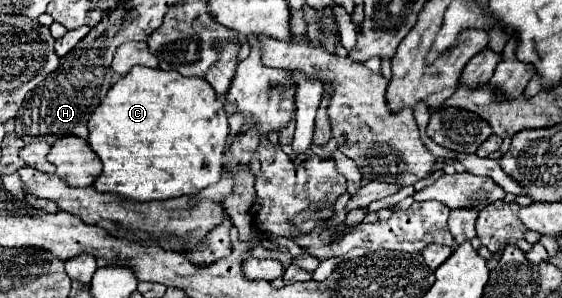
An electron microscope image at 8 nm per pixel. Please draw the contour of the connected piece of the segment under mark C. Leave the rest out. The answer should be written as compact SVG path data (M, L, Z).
M133 67L109 89L87 125L87 143L103 163L103 171L93 183L97 191L115 193L123 199L127 197L131 201L143 203L153 199L195 195L201 189L215 185L221 177L221 161L225 141L229 137L229 123L221 97L205 79L181 77L181 73L173 71Z

